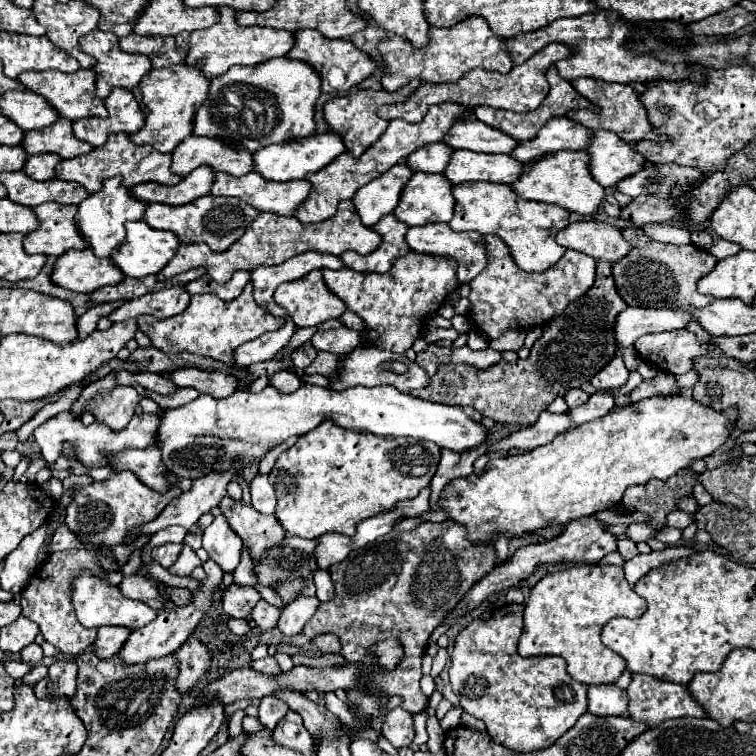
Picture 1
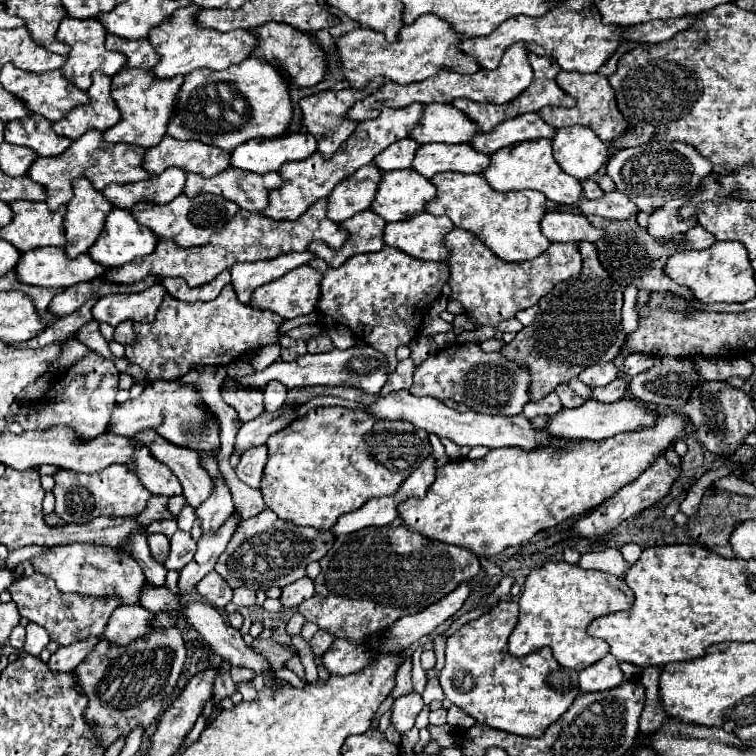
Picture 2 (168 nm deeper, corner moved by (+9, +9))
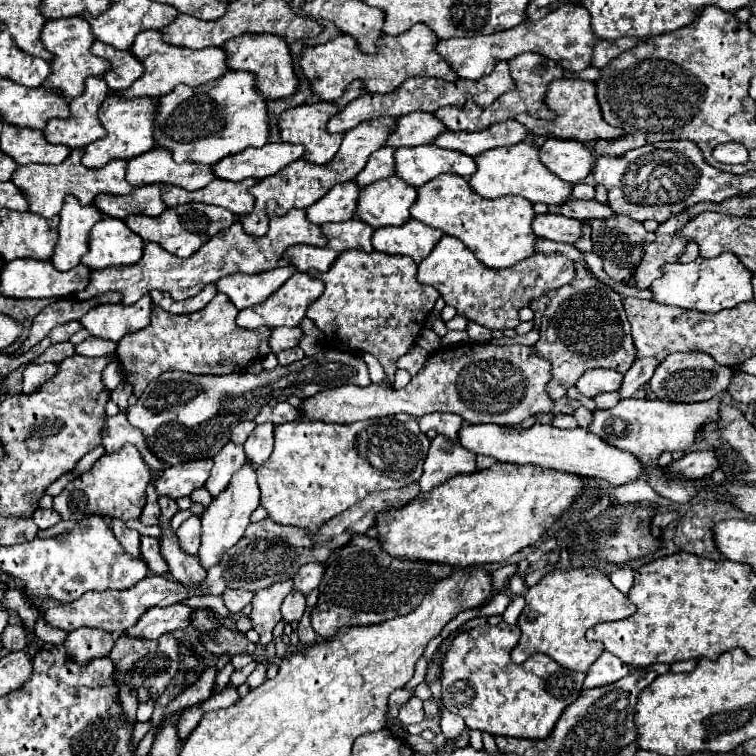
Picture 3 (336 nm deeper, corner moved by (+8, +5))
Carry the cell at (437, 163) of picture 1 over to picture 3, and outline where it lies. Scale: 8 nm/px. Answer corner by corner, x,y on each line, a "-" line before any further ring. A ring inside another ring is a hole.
382,147
378,151
374,151
366,163
366,167
356,175
356,183
366,187
378,179
386,179
390,175
394,175
394,147

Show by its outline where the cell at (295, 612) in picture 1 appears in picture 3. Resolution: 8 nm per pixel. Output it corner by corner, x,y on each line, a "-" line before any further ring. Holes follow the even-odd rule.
308,563
308,565
300,567
298,575
294,577
294,591
302,593
302,595
310,595
318,587
322,573
324,573
324,569
320,563

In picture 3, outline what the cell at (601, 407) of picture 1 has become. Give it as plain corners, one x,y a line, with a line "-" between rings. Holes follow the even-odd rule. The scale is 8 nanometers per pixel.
652,357
650,359
638,359
638,361
634,361
634,365
624,373
624,381
622,381
620,389
618,389
620,397
634,397
634,393
642,385
646,385
650,381
656,365
658,365
658,361
652,359

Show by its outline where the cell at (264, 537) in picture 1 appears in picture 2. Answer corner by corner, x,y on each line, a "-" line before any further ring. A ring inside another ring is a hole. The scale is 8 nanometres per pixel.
141,431
137,435
129,437
133,447
149,447
151,455
165,463
181,481
185,501
196,509
207,499
211,491
211,477
207,471
199,465
199,453
185,451
185,447
173,447
171,443
165,443
155,431

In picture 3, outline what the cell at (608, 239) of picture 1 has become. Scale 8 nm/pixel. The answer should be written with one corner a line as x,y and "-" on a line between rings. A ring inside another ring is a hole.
558,213
536,215
532,229
538,237
550,239
550,241
576,243
582,237
582,221
570,219
570,217
558,215

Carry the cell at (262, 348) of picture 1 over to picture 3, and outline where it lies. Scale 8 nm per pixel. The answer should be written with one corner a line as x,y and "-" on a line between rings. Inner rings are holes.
286,265
286,267
278,267
274,271
262,271
258,275
234,273
234,275
222,277
216,285
218,285
218,291
226,293
228,299
238,309
246,309
246,307
266,301
280,285
284,285
284,281
288,277
292,277
294,271
296,271
296,267

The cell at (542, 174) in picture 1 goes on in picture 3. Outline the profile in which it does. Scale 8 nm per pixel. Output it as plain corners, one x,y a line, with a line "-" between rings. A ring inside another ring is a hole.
518,143
512,147
496,147
478,157
474,157
478,169
470,177
470,187
480,197
506,197
506,195
520,195
532,203
546,203
550,207
560,207
572,195
572,185
558,179
542,161
540,161
540,147
530,143

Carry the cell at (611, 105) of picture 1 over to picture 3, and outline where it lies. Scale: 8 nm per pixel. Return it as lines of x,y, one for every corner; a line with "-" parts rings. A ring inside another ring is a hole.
574,77
554,79
548,87
548,93
546,93
546,105
558,113
556,119
544,121
544,119
534,119
530,115
518,115
516,119
522,125
526,125
526,129
534,135
576,139
582,143
590,143
590,141
598,141
598,139
618,139
622,135
622,131
618,131
618,127
610,127
602,119
602,111
598,107
598,99
594,95
594,83
592,81
582,81
582,79
574,79

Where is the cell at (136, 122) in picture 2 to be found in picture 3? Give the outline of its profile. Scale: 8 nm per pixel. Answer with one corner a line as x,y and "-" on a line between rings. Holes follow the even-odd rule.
112,93
104,99
100,107
100,123
106,129
106,137
94,141
86,147
82,163
90,169
106,165
110,159
134,159
154,147
154,103
158,99
122,99
122,95

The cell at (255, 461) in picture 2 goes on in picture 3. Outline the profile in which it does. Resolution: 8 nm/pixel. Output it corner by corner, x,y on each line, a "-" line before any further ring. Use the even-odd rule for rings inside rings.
272,423
256,425
256,429
250,433
248,441
244,443
246,457
254,469
258,469
270,457
272,443
274,443
274,425

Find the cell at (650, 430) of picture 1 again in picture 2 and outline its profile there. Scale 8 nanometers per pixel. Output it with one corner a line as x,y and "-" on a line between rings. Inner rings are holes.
669,413
659,415
655,427
621,433
613,439
605,439
605,443
569,441
567,447
553,447
553,451
533,451
533,455
525,455
525,451
517,451
517,447
505,447
489,451
477,461
449,461
437,469
437,479
425,499
407,499
397,507
397,513
401,517
401,525
409,527
413,533
419,533
431,541
465,547
477,557
493,557
505,547
529,543
529,539
543,529
551,529
569,517
595,509
599,503
609,499
613,491
619,491
625,483
637,479
645,467
649,467
663,451
667,451
673,439
683,435
683,429
685,421
679,415

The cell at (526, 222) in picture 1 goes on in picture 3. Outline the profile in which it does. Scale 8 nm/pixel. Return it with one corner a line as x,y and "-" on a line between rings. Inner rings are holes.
444,173
418,187
418,199
412,205
410,215
426,225
442,229
446,235
458,237
490,269
506,269
534,255
534,247
538,241
532,231
536,213
530,201
526,201
524,197
484,199
474,193
468,185
468,179
460,175

